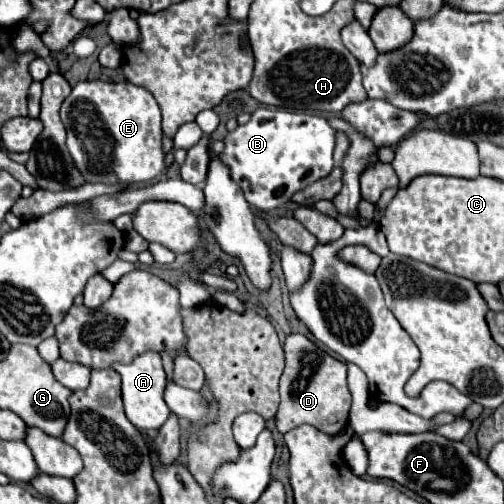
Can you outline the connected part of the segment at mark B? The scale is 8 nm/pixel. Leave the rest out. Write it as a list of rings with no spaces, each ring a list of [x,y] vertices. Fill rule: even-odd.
[[[261,107],[245,125],[227,133],[223,141],[223,163],[229,165],[231,175],[245,191],[249,205],[259,211],[283,207],[293,193],[329,175],[333,169],[335,129],[319,115]]]

